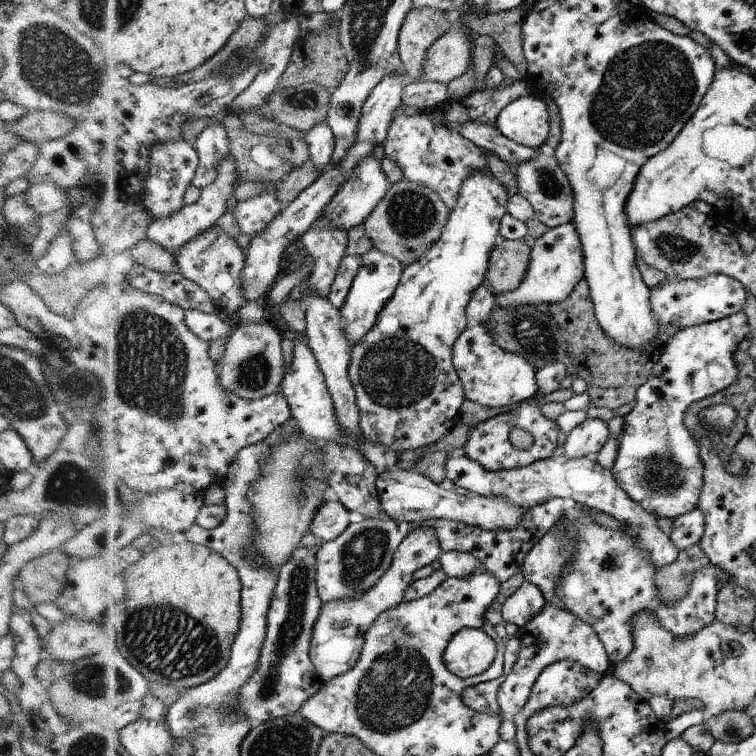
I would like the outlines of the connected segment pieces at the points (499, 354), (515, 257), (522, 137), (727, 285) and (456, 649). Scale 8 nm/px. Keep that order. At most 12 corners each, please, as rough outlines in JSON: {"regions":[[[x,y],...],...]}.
{"regions":[[[485,325],[453,346],[466,400],[508,406],[538,393],[538,370]],[[522,239],[500,242],[491,254],[488,287],[516,291],[532,253]],[[526,96],[506,106],[494,125],[534,149],[548,136],[546,104]],[[729,275],[652,288],[657,322],[692,327],[743,312]],[[463,629],[443,651],[445,668],[466,679],[497,654],[481,629]]]}

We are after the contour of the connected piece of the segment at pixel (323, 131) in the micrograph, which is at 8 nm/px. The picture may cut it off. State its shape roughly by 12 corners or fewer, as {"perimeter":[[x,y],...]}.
{"perimeter":[[328,121],[308,133],[311,160],[322,176],[331,167],[337,136]]}

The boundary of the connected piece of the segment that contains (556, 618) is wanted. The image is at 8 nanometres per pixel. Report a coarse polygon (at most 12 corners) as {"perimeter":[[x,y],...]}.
{"perimeter":[[546,602],[518,628],[513,670],[498,690],[519,714],[546,666],[576,660],[604,676],[611,663],[584,619]]}

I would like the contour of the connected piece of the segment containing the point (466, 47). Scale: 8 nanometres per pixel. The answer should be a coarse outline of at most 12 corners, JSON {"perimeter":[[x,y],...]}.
{"perimeter":[[470,31],[428,48],[422,81],[450,83],[473,65]]}

